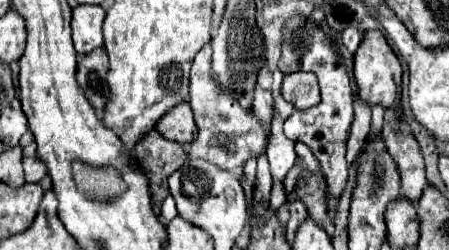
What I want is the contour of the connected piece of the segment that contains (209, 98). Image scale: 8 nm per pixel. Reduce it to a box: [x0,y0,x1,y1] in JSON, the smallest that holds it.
[187,44,271,174]

